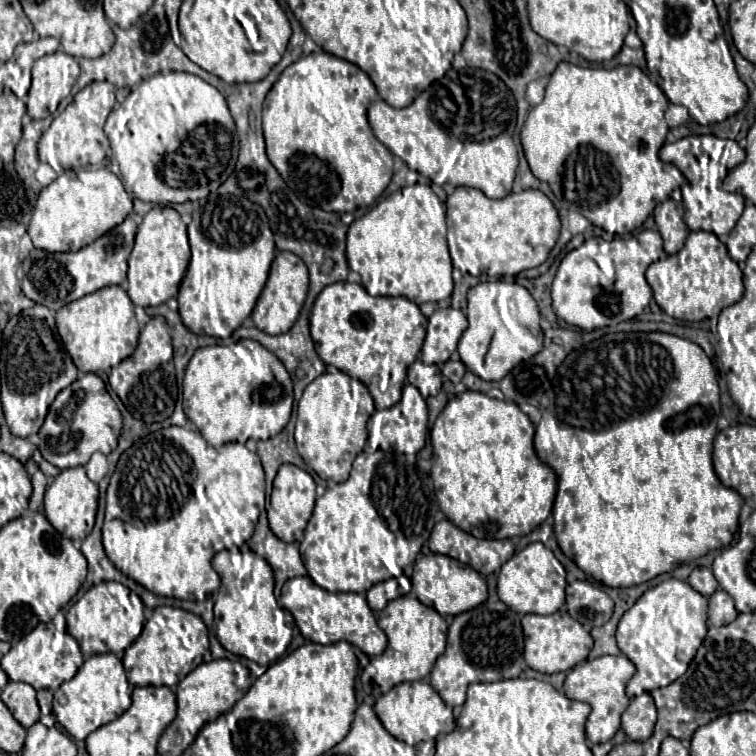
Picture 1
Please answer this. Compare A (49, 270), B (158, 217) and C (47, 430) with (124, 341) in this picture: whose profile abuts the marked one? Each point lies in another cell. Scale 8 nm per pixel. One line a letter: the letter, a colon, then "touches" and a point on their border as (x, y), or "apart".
A: touches (88, 293)
B: touches (129, 296)
C: touches (90, 372)

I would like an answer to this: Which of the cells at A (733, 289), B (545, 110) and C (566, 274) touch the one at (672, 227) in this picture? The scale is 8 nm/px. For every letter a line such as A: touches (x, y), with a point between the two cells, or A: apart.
A: touches (681, 248)
B: touches (660, 203)
C: touches (662, 239)

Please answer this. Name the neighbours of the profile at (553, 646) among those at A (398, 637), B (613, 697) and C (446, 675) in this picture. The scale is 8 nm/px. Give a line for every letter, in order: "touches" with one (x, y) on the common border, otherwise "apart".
A: apart
B: touches (577, 664)
C: touches (523, 641)

